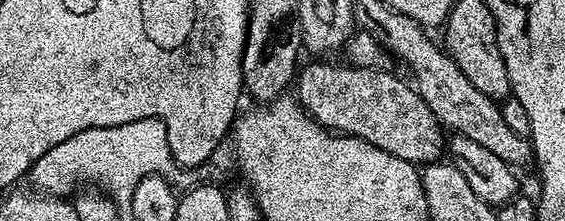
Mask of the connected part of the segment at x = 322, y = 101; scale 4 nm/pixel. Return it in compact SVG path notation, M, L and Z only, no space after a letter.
M344 62L308 64L305 68L303 65L299 69L294 89L296 88L295 95L304 111L313 116L323 128L336 134L362 138L370 142L370 146L378 146L378 150L386 150L386 154L394 154L394 158L402 158L417 166L435 164L446 152L445 129L434 118L430 106L426 106L426 102L417 94L415 87L407 79L404 80L399 80L392 70L358 68Z

